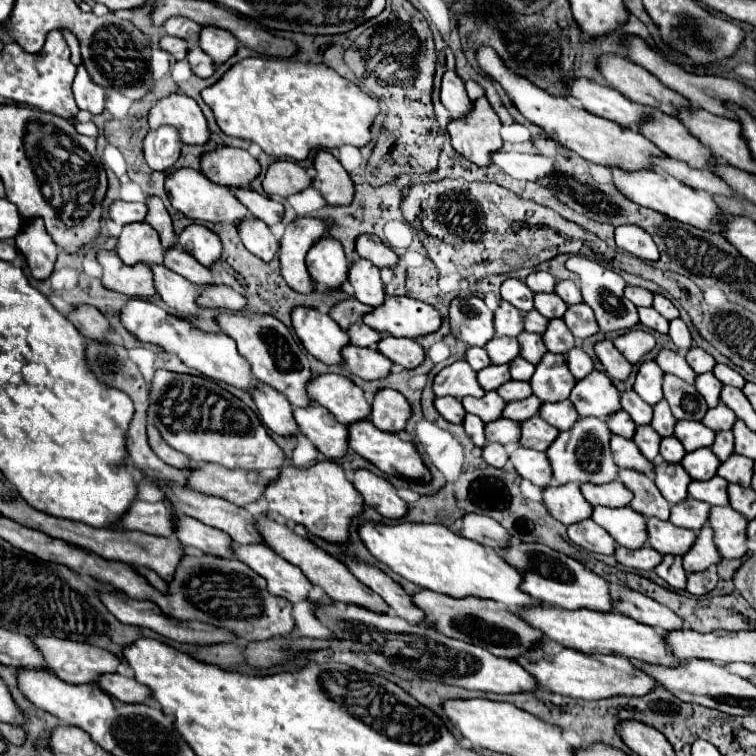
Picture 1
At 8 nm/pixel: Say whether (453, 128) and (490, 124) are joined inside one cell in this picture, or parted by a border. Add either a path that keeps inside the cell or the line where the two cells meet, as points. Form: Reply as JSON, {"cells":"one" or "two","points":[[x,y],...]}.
{"cells":"one","points":[[471,130]]}

